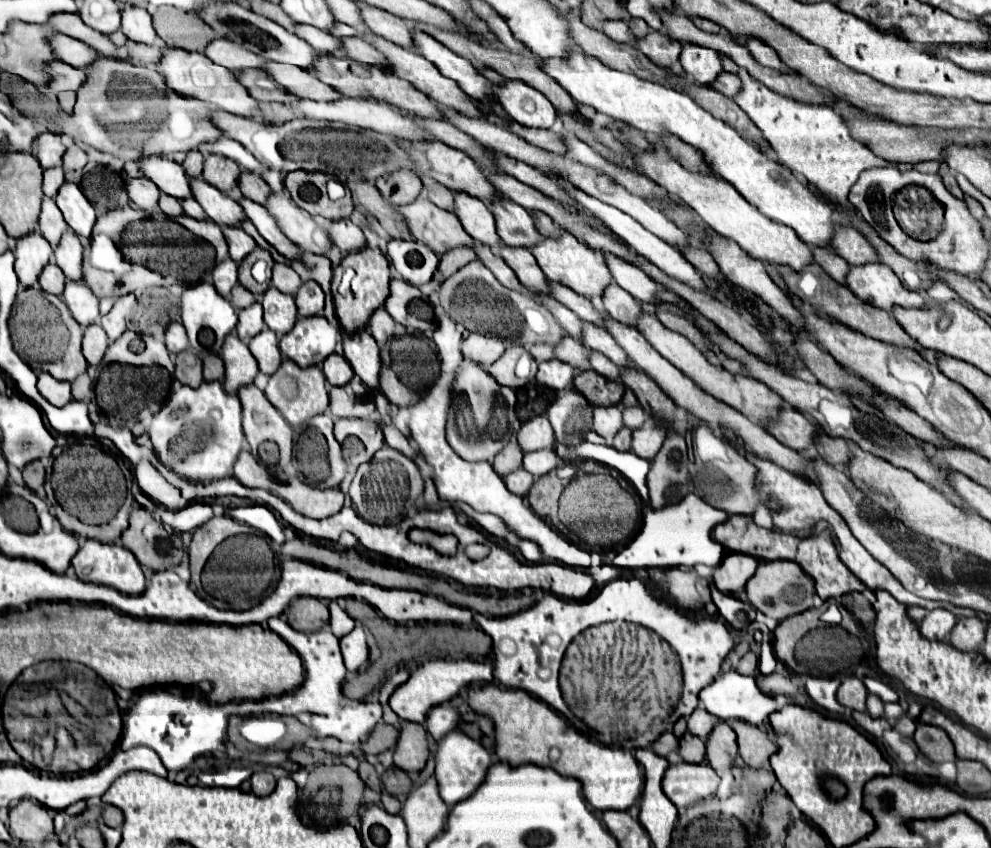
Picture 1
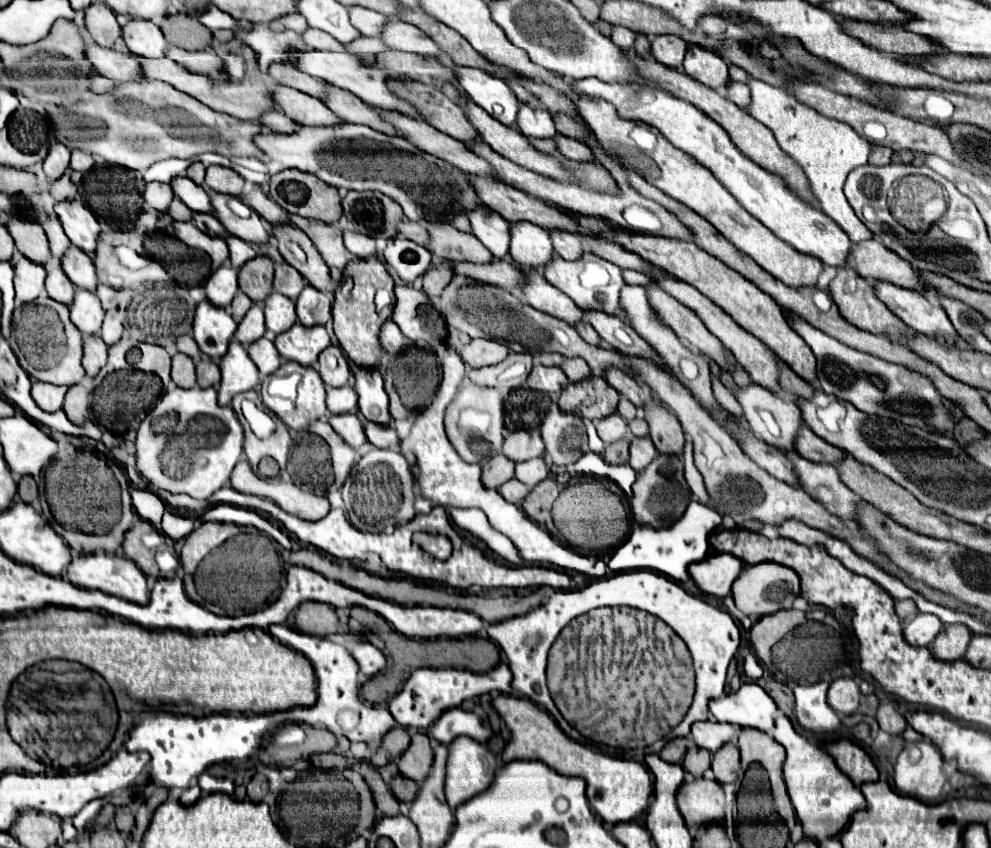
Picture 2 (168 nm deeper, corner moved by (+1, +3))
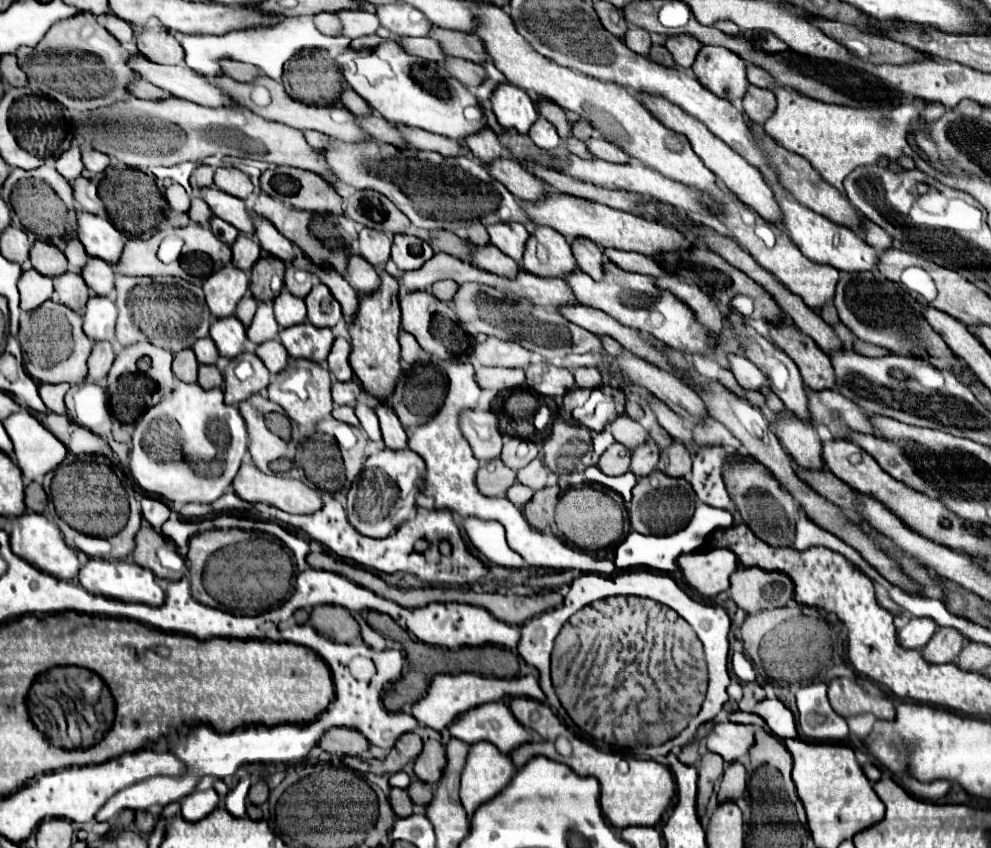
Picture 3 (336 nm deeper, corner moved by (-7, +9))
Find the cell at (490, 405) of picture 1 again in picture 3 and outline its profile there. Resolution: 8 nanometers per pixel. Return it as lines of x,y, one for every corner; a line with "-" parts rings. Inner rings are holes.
467,409
461,411
459,427
463,431
463,437
469,441
473,455
479,461
491,461
501,455
499,417
491,409
475,413
469,413

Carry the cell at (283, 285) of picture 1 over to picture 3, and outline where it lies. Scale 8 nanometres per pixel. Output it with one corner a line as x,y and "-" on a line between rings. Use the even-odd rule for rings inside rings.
291,263
287,265
285,269
285,287
295,293
295,297
307,297
307,293
311,291
313,287
313,275
309,271
303,271
303,269
297,269
293,267

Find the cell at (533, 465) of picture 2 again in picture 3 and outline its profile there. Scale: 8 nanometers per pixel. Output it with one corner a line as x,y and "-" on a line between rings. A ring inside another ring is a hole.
533,459
527,467
517,471
517,479
535,491
547,487
547,477
549,477
549,469
541,459

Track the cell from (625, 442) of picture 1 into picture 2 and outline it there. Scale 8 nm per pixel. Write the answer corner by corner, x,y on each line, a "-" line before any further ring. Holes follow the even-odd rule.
627,441
611,443
611,445
605,449
603,459
605,459
609,465
625,465
625,463
629,461
629,443
627,443

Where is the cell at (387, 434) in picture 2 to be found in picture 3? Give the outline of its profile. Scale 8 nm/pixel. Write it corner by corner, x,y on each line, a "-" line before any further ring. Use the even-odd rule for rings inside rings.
357,403
355,413
357,413
359,421
361,421
361,427
367,431
369,439
371,439
371,441
381,441
379,421
377,421
377,415
373,413
373,409
371,409
371,407
367,407
365,403

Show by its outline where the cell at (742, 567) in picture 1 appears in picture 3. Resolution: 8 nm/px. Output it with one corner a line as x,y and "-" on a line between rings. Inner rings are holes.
711,549
679,557
687,583
703,597
715,597
729,589
729,577
737,569
737,555
729,549

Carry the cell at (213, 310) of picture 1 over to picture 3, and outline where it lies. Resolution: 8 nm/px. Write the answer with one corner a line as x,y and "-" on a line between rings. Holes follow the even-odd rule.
235,315
223,317
223,319
213,319
209,335
219,349
219,355
223,355
223,357
233,359
245,349
245,345
243,345
247,339
245,327

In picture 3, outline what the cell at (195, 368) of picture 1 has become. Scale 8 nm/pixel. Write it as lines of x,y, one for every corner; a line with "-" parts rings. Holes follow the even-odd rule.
183,349
175,353
173,373
177,379
185,383
197,383
197,367
199,367
199,361
191,349

